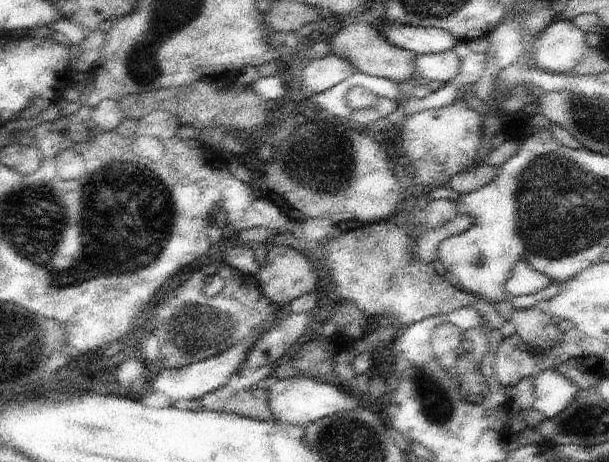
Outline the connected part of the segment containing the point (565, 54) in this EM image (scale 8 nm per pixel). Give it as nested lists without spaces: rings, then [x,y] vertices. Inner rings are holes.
[[[557,17],[537,36],[528,59],[547,72],[568,73],[583,60],[588,46],[585,31],[572,19]]]

